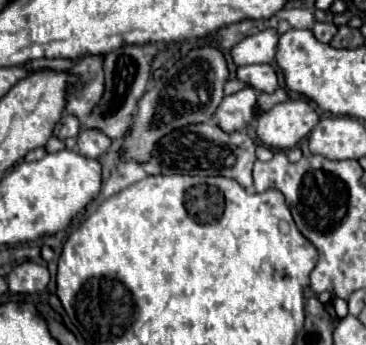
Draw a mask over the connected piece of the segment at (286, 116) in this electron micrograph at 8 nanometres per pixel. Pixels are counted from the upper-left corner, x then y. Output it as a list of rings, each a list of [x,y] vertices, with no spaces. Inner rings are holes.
[[[285,100],[257,118],[257,136],[271,150],[289,150],[299,144],[319,122],[307,100]]]

